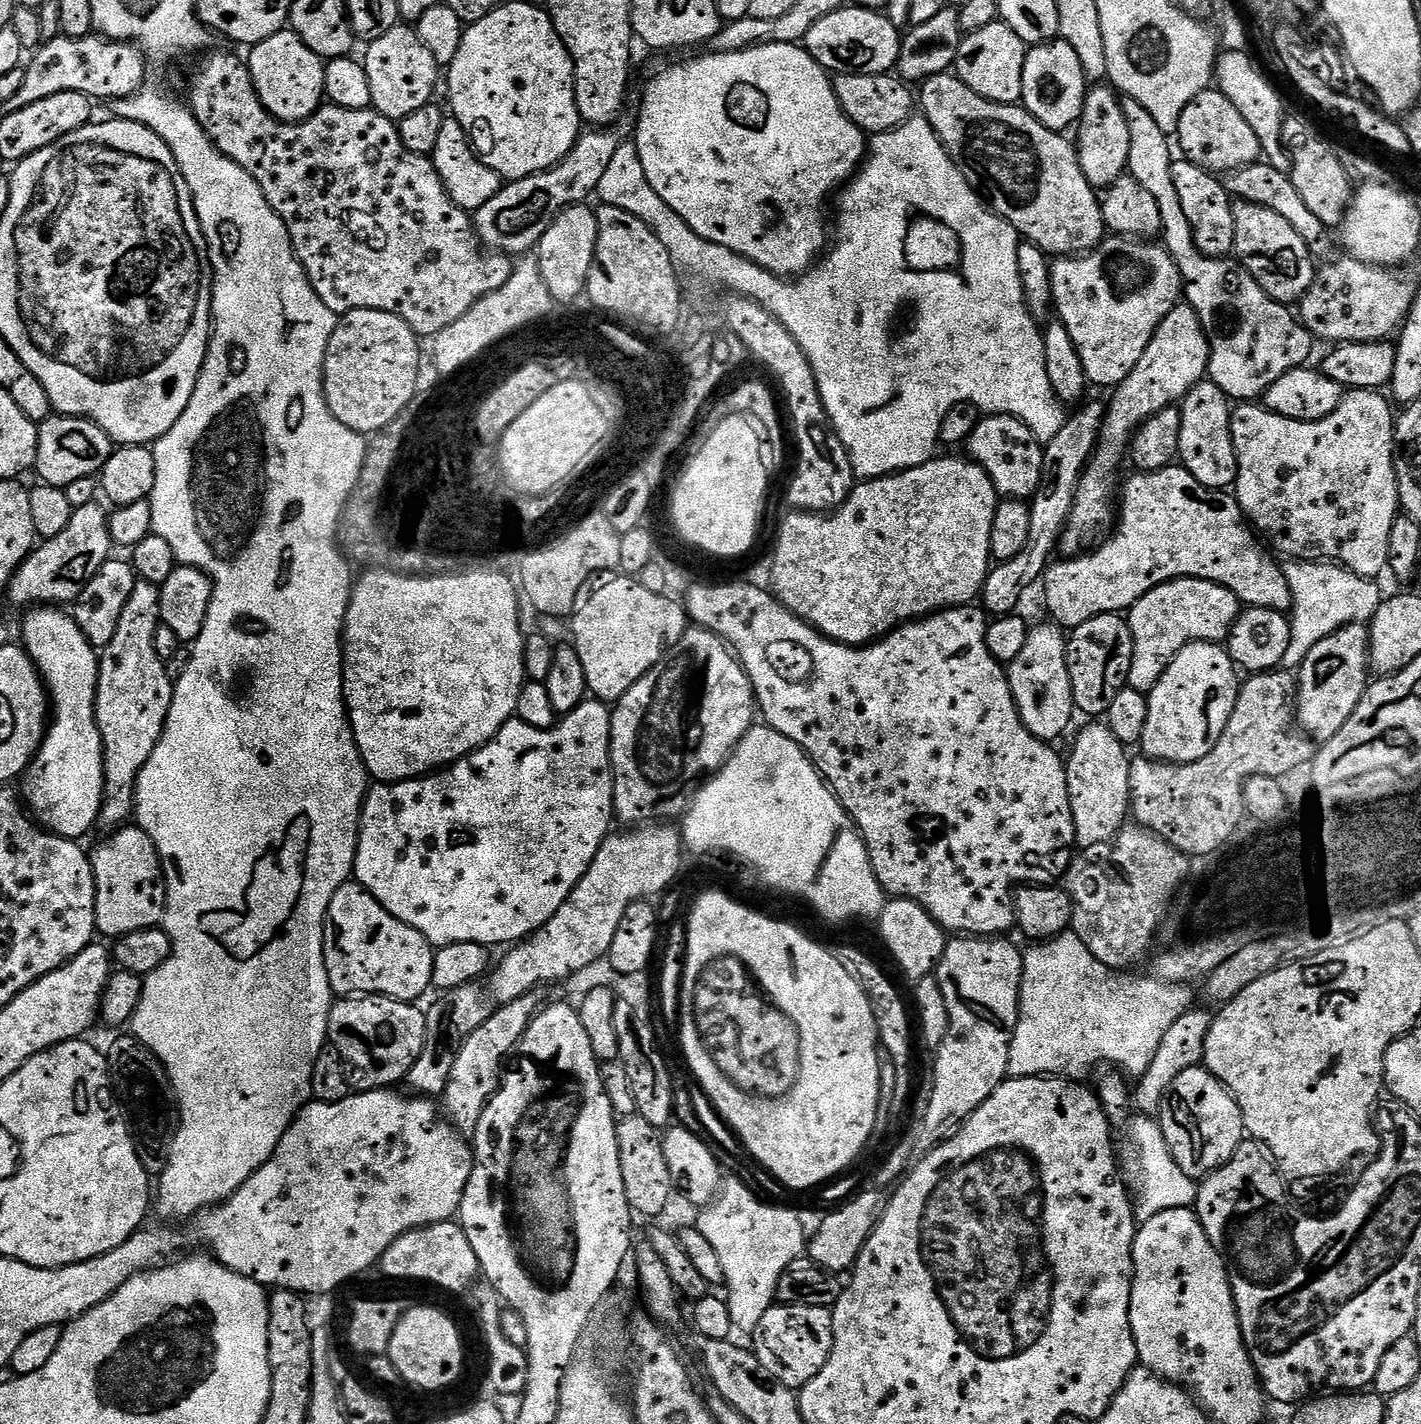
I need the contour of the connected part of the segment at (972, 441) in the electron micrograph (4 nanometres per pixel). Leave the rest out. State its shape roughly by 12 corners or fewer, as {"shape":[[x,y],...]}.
{"shape":[[986,415],[966,441],[997,497],[1031,501],[1043,447],[1017,416]]}

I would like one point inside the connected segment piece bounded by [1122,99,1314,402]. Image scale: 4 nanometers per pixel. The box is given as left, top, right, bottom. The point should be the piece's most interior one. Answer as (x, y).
(1252, 340)

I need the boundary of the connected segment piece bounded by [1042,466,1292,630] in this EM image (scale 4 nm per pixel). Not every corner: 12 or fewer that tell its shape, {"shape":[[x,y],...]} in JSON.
{"shape":[[1132,474],[1112,535],[1049,563],[1061,628],[1171,580],[1291,613],[1235,495]]}

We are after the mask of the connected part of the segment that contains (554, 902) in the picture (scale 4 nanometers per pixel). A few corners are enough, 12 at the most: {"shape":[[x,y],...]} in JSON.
{"shape":[[607,703],[376,782],[354,880],[433,946],[547,924],[610,834]]}

